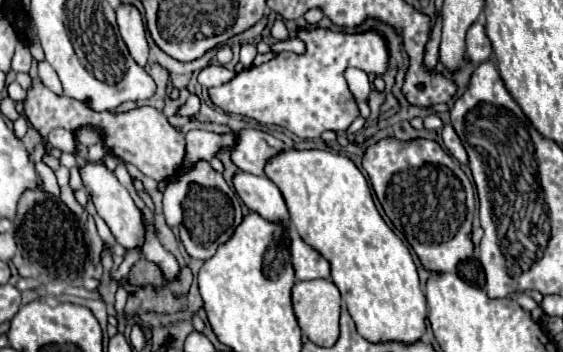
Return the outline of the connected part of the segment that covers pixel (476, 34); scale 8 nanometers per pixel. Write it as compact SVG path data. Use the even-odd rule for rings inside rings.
M474 22L466 34L466 54L472 64L480 64L492 56L492 44L488 42L482 22Z

